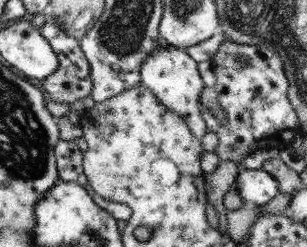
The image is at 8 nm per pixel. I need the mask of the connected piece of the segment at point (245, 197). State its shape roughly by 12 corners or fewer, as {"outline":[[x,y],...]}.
{"outline":[[263,168],[242,171],[232,186],[248,208],[280,194]]}

